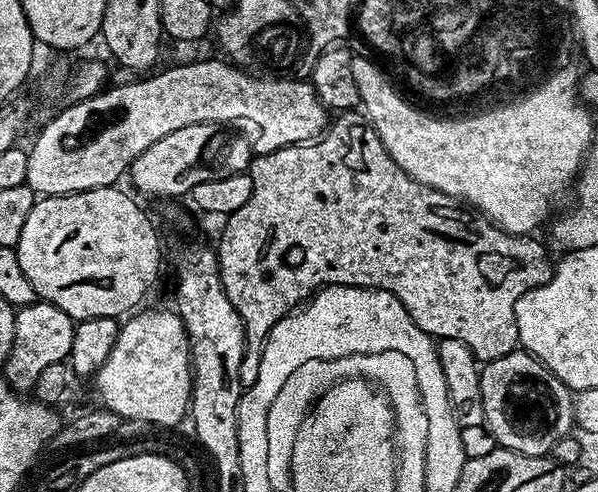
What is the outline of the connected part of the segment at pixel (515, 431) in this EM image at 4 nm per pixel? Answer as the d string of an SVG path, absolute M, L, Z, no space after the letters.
M516 348L505 356L486 363L480 369L479 375L481 376L481 400L483 401L481 418L502 449L516 450L518 454L541 458L550 455L551 449L563 437L566 439L572 433L570 430L576 425L576 399L573 397L573 392L561 379L553 376L553 372L545 363L536 360L526 350Z

